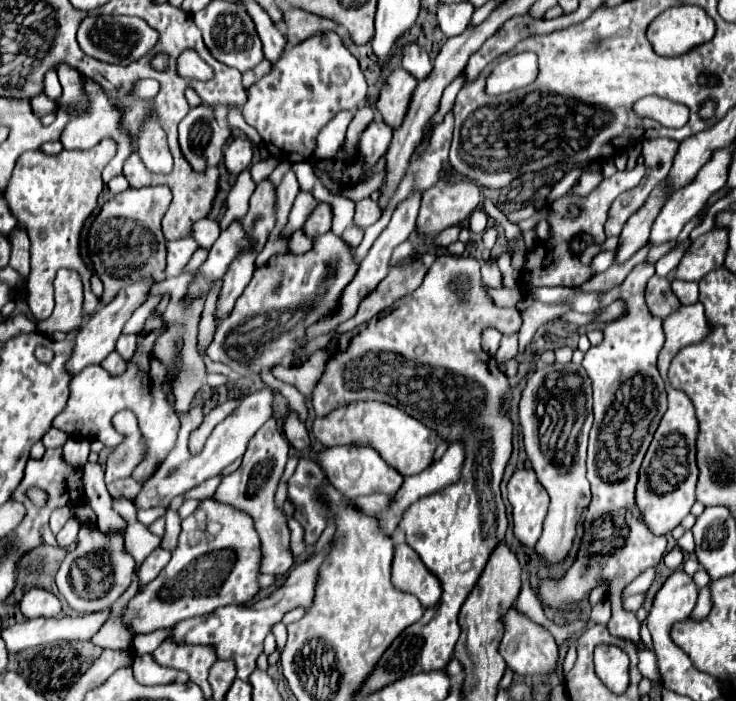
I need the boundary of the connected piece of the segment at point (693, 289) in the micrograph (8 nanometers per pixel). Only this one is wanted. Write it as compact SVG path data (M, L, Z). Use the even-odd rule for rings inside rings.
M674 281L672 291L678 297L682 305L692 305L698 301L698 283L688 283L688 281Z

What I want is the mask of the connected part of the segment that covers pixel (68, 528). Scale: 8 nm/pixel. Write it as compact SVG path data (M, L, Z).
M72 517L68 521L68 525L64 525L64 529L56 535L56 541L58 541L58 547L66 547L66 545L72 545L76 541L76 535L78 535L78 521Z

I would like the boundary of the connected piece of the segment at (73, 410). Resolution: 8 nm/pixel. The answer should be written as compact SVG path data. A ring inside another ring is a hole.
M154 309L150 313L150 317L146 319L144 329L138 333L136 353L132 359L128 359L126 371L118 377L112 377L104 369L98 369L98 365L90 365L84 371L80 371L78 375L74 375L72 385L70 385L68 405L52 421L52 427L64 431L70 437L80 435L80 437L100 439L104 445L118 445L122 441L122 435L114 431L112 417L116 415L116 411L122 411L122 409L134 411L134 415L138 419L140 435L142 435L144 447L146 447L144 459L138 463L138 467L130 475L136 481L146 481L148 477L152 477L152 473L156 473L156 469L162 465L164 457L170 453L172 445L176 443L176 435L180 429L180 419L174 413L174 403L170 397L174 395L174 391L172 391L174 381L182 369L182 361L180 361L182 343L176 343L174 361L162 363L160 359L154 357L154 343L164 331L166 331L166 325L162 321L162 315L156 313L156 309Z

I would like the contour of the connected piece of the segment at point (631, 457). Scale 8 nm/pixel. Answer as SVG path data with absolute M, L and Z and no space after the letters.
M634 267L624 283L618 289L612 289L614 301L626 301L626 313L604 327L602 345L590 347L582 359L582 367L586 369L594 389L594 425L588 443L592 503L588 507L588 519L584 521L584 537L576 563L562 579L540 583L540 595L548 605L572 611L576 601L588 597L602 581L608 581L610 589L606 597L612 603L608 629L612 635L632 641L640 641L640 621L634 613L626 613L622 609L620 593L640 573L658 565L666 553L666 537L648 533L634 503L640 463L662 415L666 413L664 381L656 369L656 357L664 345L662 321L646 309L644 285L632 281L640 279L646 283L644 277L646 273L642 273L640 267Z

